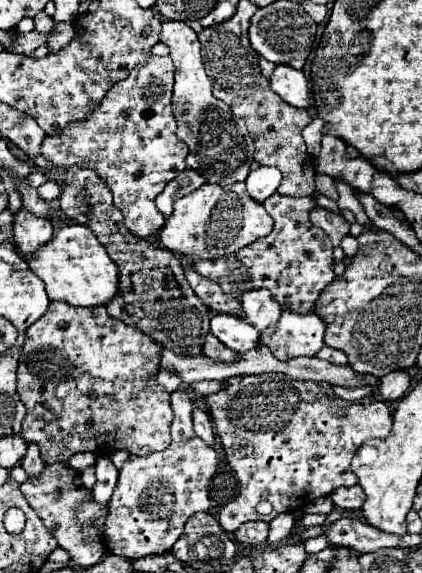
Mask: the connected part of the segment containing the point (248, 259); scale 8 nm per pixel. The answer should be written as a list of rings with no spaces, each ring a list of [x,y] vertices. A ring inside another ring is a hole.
[[[274,193],[266,199],[264,208],[274,218],[274,230],[266,238],[246,246],[244,250],[238,250],[236,254],[208,262],[196,262],[192,268],[200,276],[218,282],[226,294],[242,296],[244,290],[260,286],[270,290],[282,308],[292,306],[300,312],[314,310],[314,302],[318,300],[320,292],[334,280],[332,242],[328,242],[328,236],[320,228],[308,222],[314,202],[312,198],[284,198]]]

